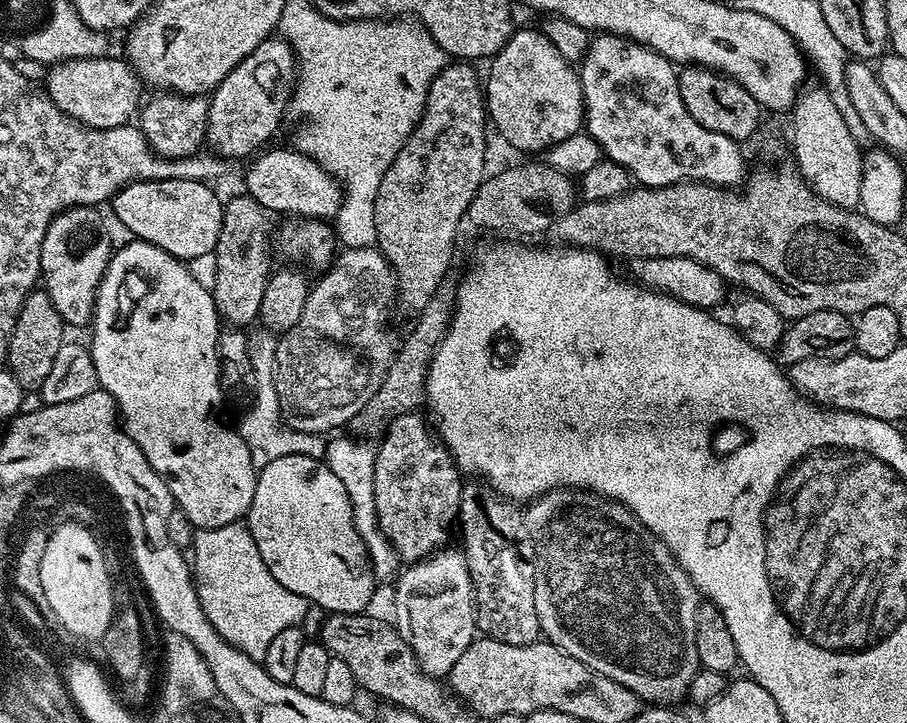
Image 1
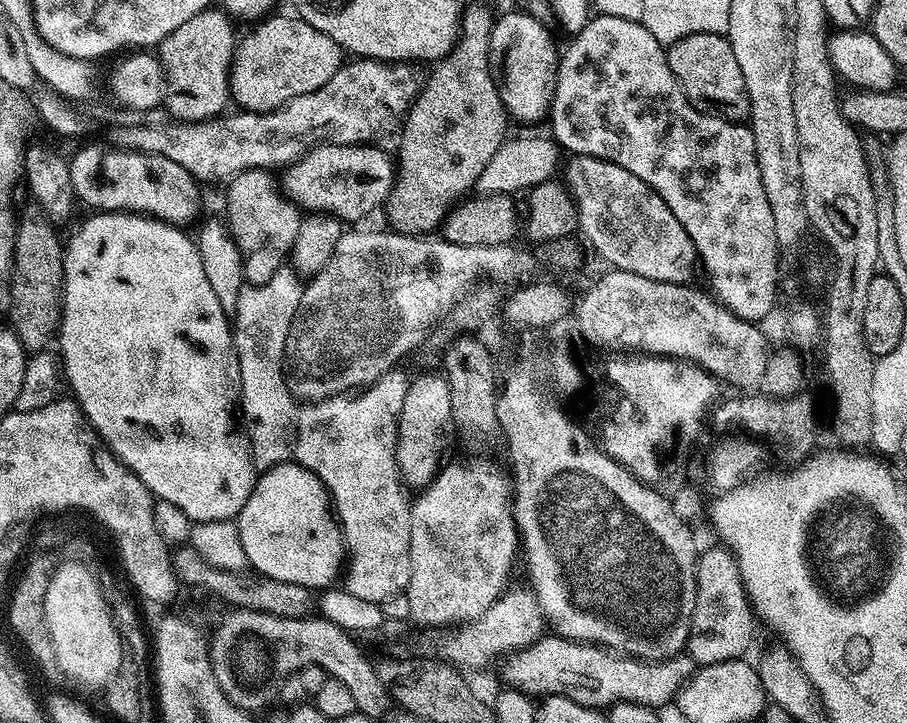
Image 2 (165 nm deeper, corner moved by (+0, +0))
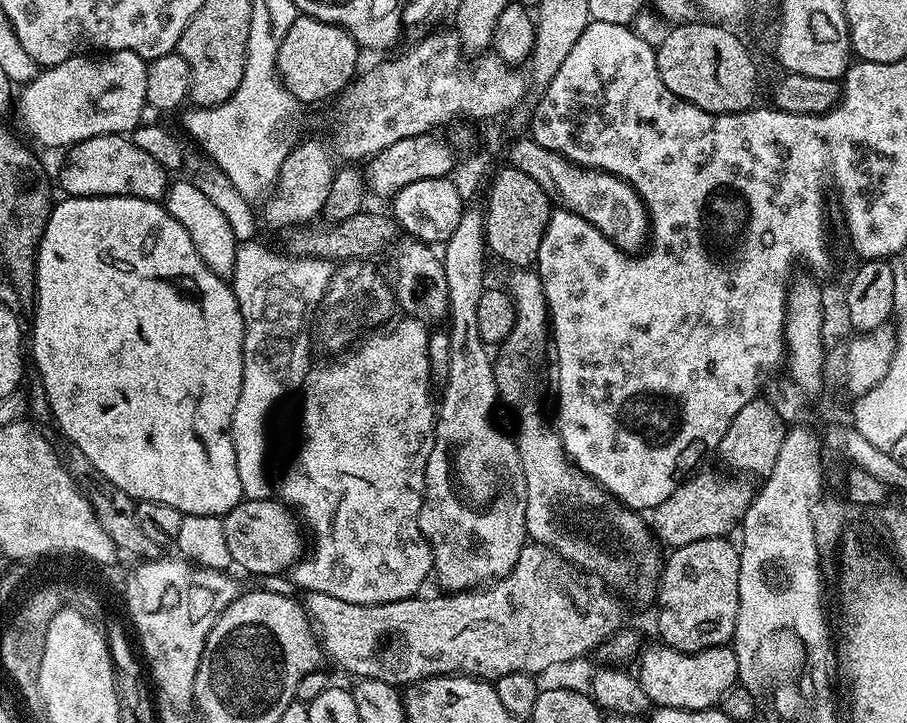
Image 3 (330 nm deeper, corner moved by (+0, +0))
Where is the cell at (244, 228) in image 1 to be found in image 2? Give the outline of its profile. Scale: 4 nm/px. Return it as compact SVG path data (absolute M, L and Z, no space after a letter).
M252 169L239 172L226 184L228 201L224 204L223 215L226 217L229 234L234 238L238 250L244 253L244 278L252 286L270 282L277 270L285 267L294 246L294 238L298 238L298 226L302 219L301 209L284 195L278 187L277 177L275 180L272 176L275 175L267 169Z

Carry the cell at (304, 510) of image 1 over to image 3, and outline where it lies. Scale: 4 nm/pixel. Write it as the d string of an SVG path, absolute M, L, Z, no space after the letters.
M241 499L240 504L234 506L234 510L227 512L222 519L226 546L230 546L232 563L237 569L245 568L256 576L276 576L279 572L287 573L305 551L306 540L300 537L302 528L297 517L279 499Z

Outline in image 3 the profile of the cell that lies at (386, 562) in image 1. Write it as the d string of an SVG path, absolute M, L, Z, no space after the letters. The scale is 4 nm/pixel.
M400 318L400 321L398 320L383 330L373 331L371 333L373 336L368 341L365 339L355 350L349 351L339 358L329 359L332 361L322 365L321 368L313 367L309 371L308 379L304 382L302 395L299 397L299 399L301 398L300 445L297 446L296 457L289 462L284 477L278 480L278 496L289 509L300 508L298 516L303 527L307 531L308 528L312 531L312 540L310 536L311 548L313 544L312 553L310 553L310 548L307 555L293 564L290 569L290 577L292 576L293 582L298 587L304 588L305 593L330 594L330 598L342 598L342 602L354 602L355 604L385 604L386 602L409 600L411 596L417 595L421 591L420 587L433 575L432 547L429 546L428 540L420 529L420 511L424 505L426 462L430 458L430 450L436 441L436 418L438 415L434 396L432 400L431 380L434 380L434 373L428 357L430 332L415 318Z

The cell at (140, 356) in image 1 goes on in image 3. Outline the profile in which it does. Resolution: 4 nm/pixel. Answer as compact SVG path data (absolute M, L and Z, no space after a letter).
M68 196L64 201L57 203L49 214L49 220L46 222L45 232L41 236L41 242L36 250L36 291L34 305L36 304L36 321L32 324L32 336L30 332L30 360L36 363L36 368L40 371L40 384L44 387L44 396L48 399L48 404L52 407L52 416L56 419L58 427L64 431L64 436L69 441L71 447L77 448L86 456L91 464L91 471L99 474L114 486L120 487L129 496L137 501L153 500L154 502L166 502L166 506L174 506L178 511L189 516L194 514L206 514L207 516L223 517L234 506L238 506L243 497L242 482L238 478L238 462L236 461L236 451L234 442L229 429L232 427L232 416L236 413L236 407L240 402L242 394L242 378L244 377L244 323L240 307L236 301L236 296L232 293L231 283L225 277L214 274L206 262L194 250L194 242L190 242L190 234L182 230L178 222L164 207L163 203L154 200L143 200L133 196Z

